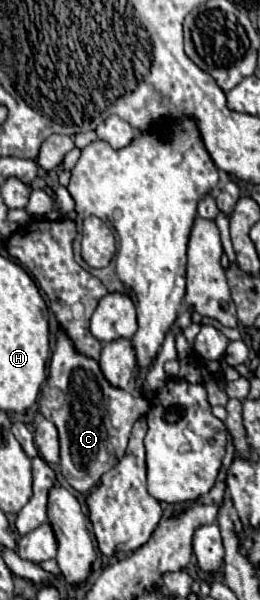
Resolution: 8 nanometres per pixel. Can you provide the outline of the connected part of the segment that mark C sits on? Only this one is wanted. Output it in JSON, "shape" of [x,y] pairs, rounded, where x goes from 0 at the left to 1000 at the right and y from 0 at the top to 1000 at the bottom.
{"shape":[[[223,550],[192,627],[154,653],[154,687],[223,713],[231,787],[292,820],[338,827],[385,797],[462,770],[492,743],[508,707],[546,687],[569,687],[569,677],[554,663],[515,663],[462,647],[431,647],[392,627],[377,603],[308,590],[254,550]]]}

